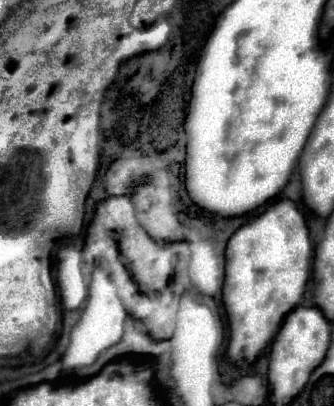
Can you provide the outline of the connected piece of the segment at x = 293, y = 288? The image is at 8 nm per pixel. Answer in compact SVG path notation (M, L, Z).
M278 200L262 214L240 226L226 246L226 278L222 302L230 322L228 358L246 366L270 344L284 314L300 304L310 270L310 230L302 208L294 200Z

